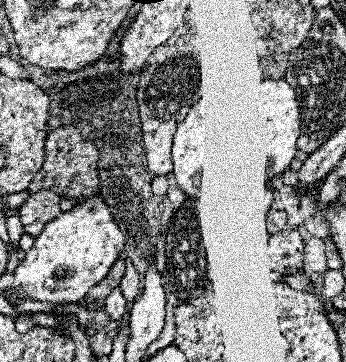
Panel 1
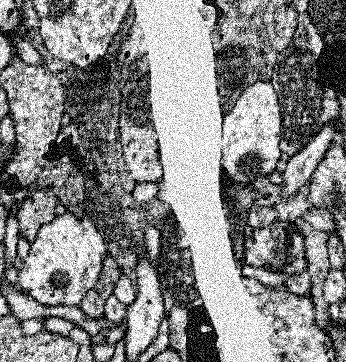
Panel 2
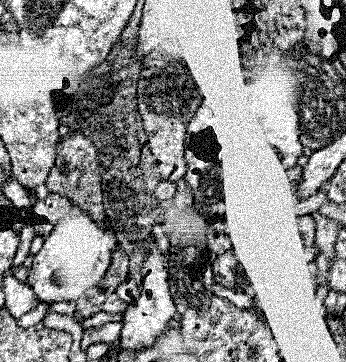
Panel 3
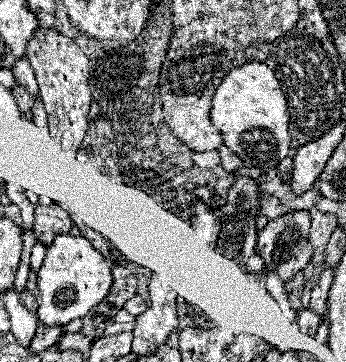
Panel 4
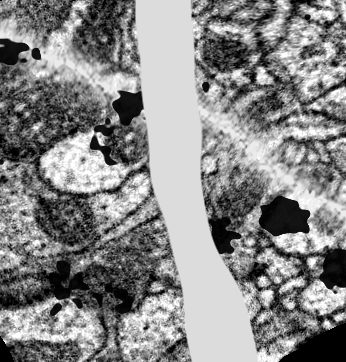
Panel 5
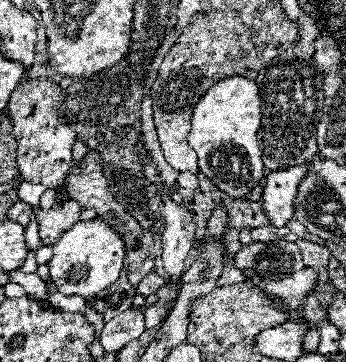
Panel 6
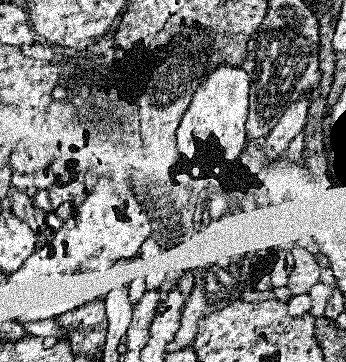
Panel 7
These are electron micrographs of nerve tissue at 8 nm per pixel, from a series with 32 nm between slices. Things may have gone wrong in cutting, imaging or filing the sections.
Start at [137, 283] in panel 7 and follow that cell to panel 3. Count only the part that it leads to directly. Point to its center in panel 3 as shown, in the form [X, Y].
[114, 306]

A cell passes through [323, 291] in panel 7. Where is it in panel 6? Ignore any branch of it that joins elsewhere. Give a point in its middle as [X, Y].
[340, 314]

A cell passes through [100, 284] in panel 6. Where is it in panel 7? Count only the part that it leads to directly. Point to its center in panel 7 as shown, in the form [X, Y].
[113, 228]

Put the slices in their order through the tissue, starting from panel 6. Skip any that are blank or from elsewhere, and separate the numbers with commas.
6, 5, 4, 3, 2, 1, 7

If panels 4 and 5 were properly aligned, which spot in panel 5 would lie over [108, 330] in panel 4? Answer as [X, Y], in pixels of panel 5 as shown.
[329, 165]

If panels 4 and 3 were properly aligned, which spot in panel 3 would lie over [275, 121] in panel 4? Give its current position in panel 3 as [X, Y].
[283, 135]

